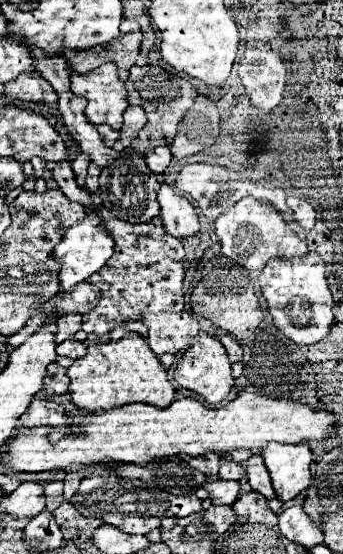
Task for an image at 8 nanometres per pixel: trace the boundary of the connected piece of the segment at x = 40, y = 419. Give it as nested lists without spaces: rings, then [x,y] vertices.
[[[33,398],[29,408],[25,410],[23,418],[19,420],[19,426],[25,426],[25,428],[47,426],[51,430],[51,434],[49,434],[51,444],[57,444],[67,434],[67,430],[65,430],[65,426],[69,426],[67,422],[69,422],[69,416],[61,404],[57,404],[53,400]]]

